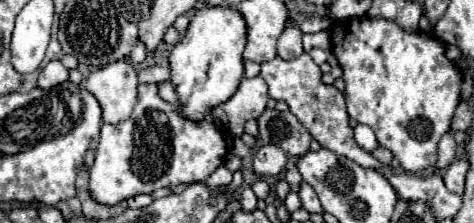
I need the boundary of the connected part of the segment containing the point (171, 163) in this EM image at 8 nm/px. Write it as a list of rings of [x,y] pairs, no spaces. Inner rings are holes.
[[[139,85],[139,97],[135,103],[135,109],[129,119],[109,125],[103,123],[101,127],[101,139],[97,145],[95,161],[89,169],[89,193],[97,203],[103,205],[117,205],[123,199],[129,199],[139,193],[153,193],[163,187],[173,187],[179,183],[197,183],[197,181],[207,181],[211,173],[223,165],[223,159],[229,155],[229,145],[227,145],[227,131],[217,127],[215,123],[209,121],[189,121],[183,117],[183,113],[163,101],[159,97],[159,87],[153,85]]]

